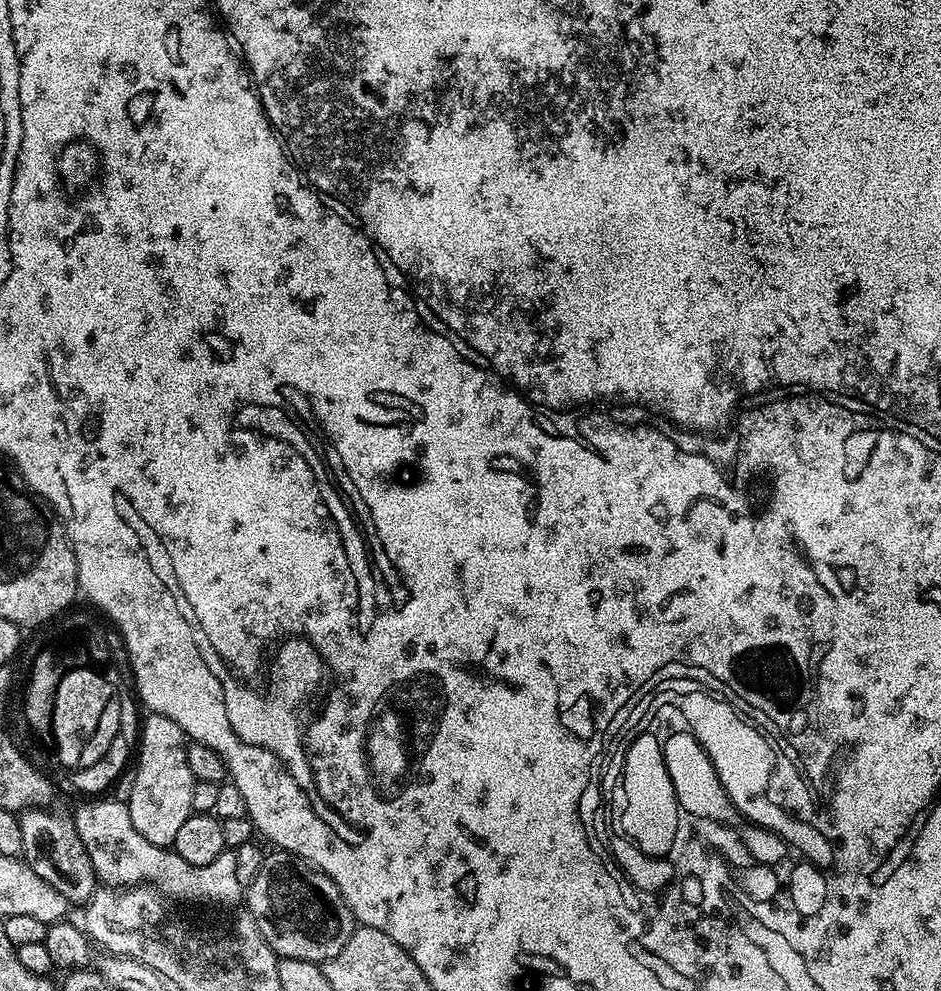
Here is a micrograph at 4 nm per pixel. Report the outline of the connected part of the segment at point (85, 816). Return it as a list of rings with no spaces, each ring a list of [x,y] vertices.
[[[96,798],[85,808],[80,808],[74,812],[76,829],[84,839],[86,850],[92,859],[92,865],[96,871],[97,877],[108,886],[155,886],[165,897],[176,900],[189,900],[192,904],[217,904],[220,908],[232,908],[236,903],[242,900],[242,885],[238,882],[238,873],[236,871],[236,853],[232,850],[225,850],[220,857],[210,866],[190,866],[182,857],[172,848],[159,848],[134,828],[134,822],[130,820],[130,810],[123,799],[104,800],[108,798]]]

